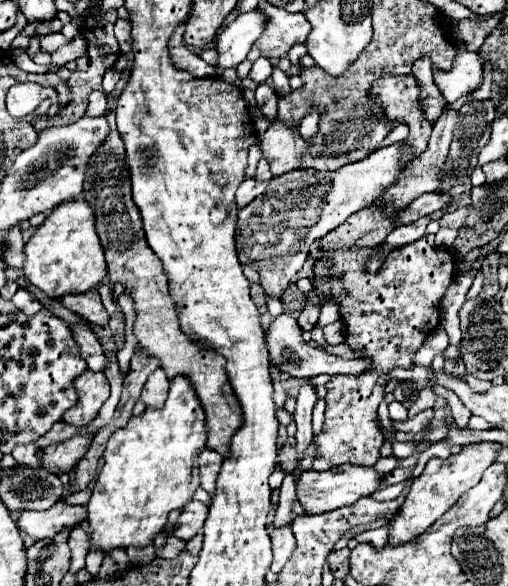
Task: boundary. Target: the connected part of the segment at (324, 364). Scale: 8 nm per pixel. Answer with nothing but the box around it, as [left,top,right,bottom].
[267,313,369,379]

